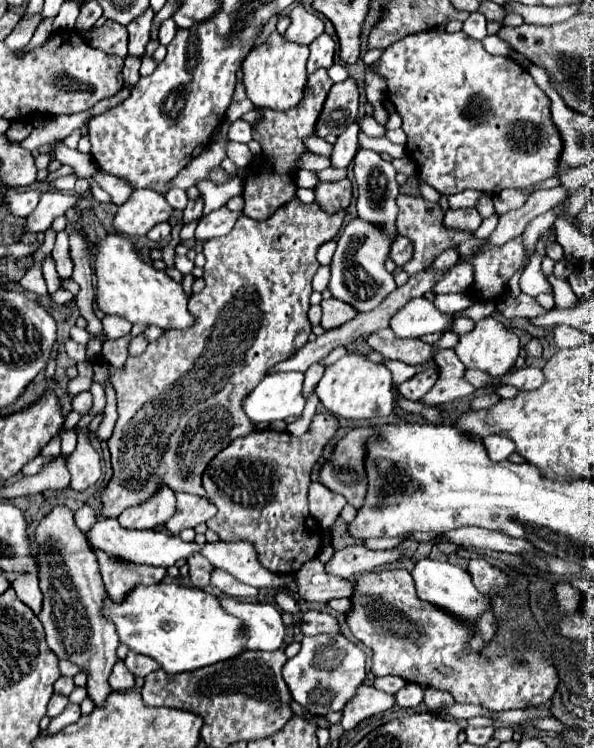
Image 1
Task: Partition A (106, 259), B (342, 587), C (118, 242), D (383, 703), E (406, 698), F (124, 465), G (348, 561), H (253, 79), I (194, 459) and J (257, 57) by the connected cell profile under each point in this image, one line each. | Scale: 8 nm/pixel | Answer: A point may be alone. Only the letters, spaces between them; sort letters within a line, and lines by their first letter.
A C
B
D
E
F I
G
H J

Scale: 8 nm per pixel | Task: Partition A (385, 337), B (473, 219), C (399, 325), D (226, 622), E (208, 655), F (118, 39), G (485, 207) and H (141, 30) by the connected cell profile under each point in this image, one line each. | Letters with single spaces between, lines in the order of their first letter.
A
B
C
D E
F
G
H

